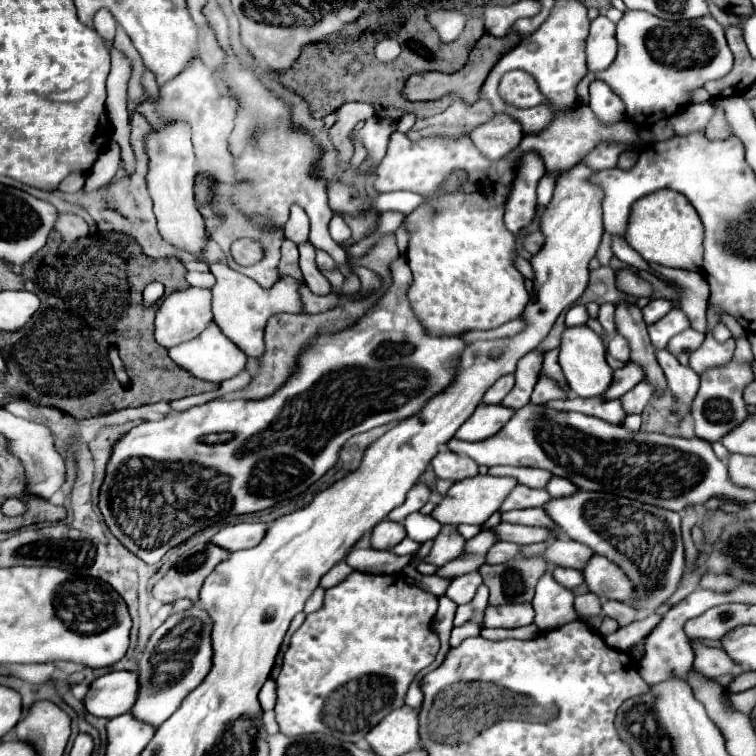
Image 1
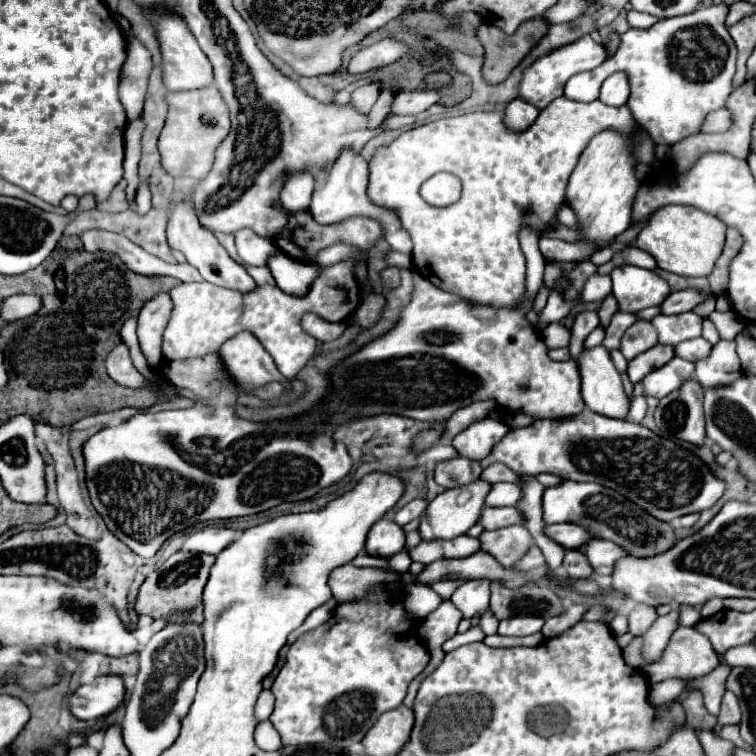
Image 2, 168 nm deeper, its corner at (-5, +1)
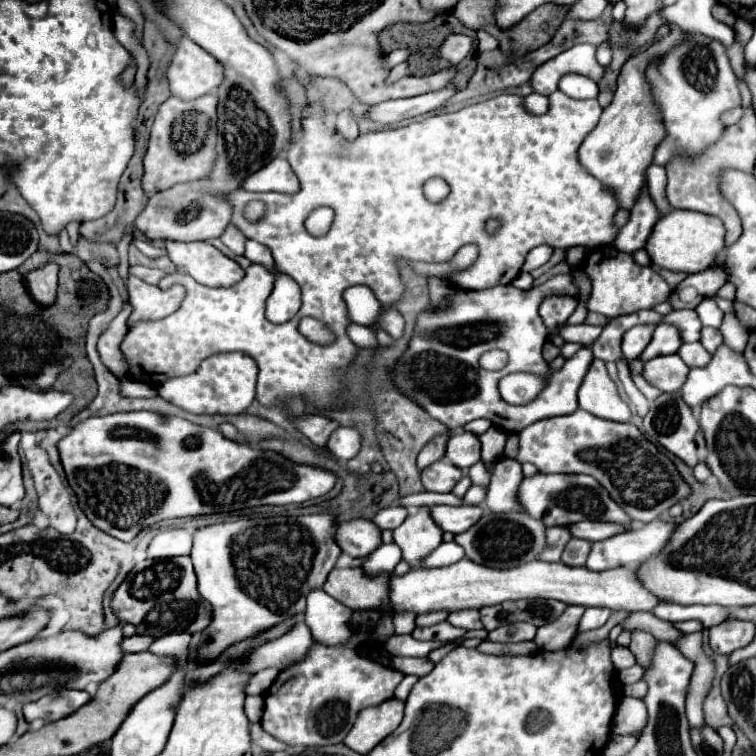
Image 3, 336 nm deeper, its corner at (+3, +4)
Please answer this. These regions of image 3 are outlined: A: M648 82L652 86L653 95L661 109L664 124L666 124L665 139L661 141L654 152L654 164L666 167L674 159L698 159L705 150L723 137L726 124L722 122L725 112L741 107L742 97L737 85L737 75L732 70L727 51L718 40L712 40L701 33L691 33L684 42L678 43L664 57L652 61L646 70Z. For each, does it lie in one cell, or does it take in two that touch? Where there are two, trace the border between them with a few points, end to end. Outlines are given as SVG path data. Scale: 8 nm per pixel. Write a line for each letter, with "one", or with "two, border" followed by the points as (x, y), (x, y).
A: one

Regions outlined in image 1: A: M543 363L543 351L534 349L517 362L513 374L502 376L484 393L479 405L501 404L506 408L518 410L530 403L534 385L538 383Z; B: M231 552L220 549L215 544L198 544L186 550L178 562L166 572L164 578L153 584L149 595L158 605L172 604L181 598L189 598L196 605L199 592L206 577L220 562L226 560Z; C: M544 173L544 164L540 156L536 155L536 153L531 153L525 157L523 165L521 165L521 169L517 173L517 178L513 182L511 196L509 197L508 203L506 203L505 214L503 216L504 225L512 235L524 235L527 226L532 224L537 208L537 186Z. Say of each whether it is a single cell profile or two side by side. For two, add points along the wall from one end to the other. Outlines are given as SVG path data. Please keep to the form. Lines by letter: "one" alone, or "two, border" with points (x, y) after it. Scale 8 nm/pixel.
A: two, border (513, 373), (513, 386), (500, 403)
B: one
C: one

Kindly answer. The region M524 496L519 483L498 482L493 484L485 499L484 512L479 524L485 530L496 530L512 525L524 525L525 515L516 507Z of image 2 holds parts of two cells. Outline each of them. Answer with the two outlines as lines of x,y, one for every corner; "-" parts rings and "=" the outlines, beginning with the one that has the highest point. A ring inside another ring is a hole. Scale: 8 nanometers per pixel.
498,482
490,489
485,505
491,508
516,506
520,504
523,496
524,490
519,483
=
516,506
485,507
478,522
485,530
496,530
512,525
524,525
525,515

